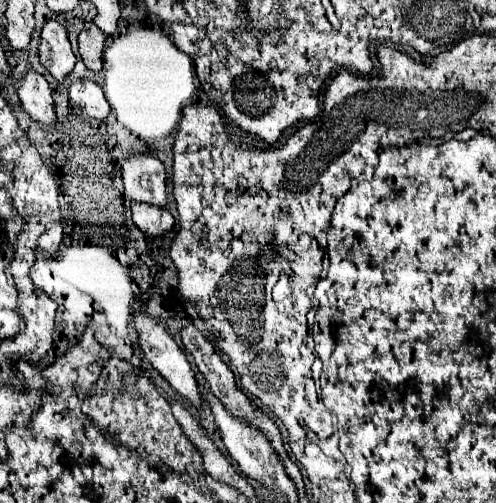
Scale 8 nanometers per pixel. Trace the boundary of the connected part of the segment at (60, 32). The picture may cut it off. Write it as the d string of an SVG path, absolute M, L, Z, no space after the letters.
M49 20L43 26L39 60L57 82L63 82L75 66L75 54L67 40L67 30L57 20Z

